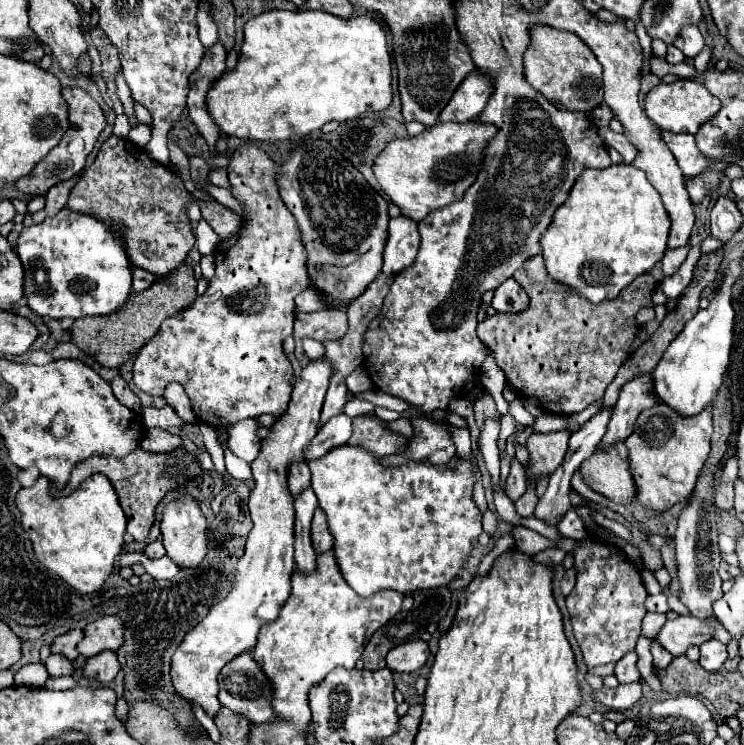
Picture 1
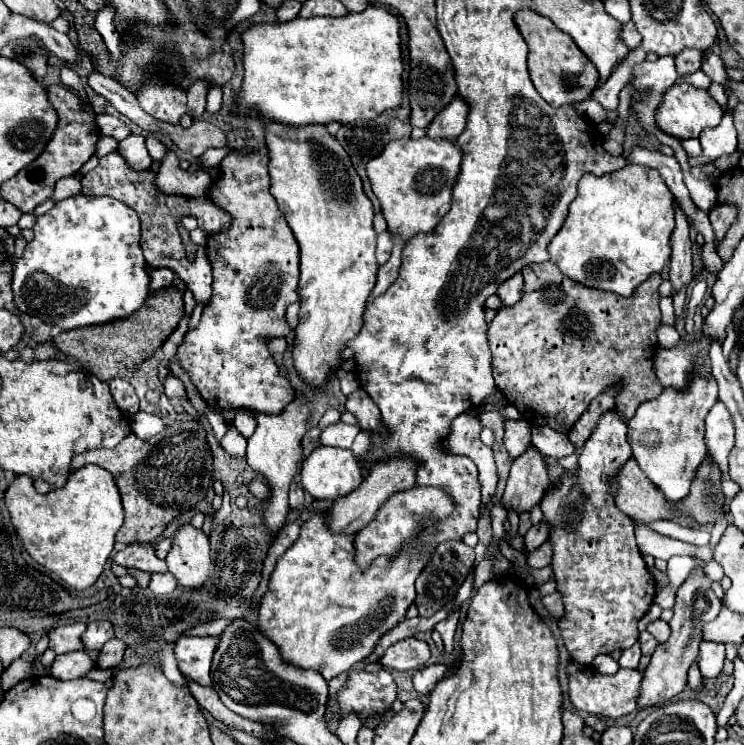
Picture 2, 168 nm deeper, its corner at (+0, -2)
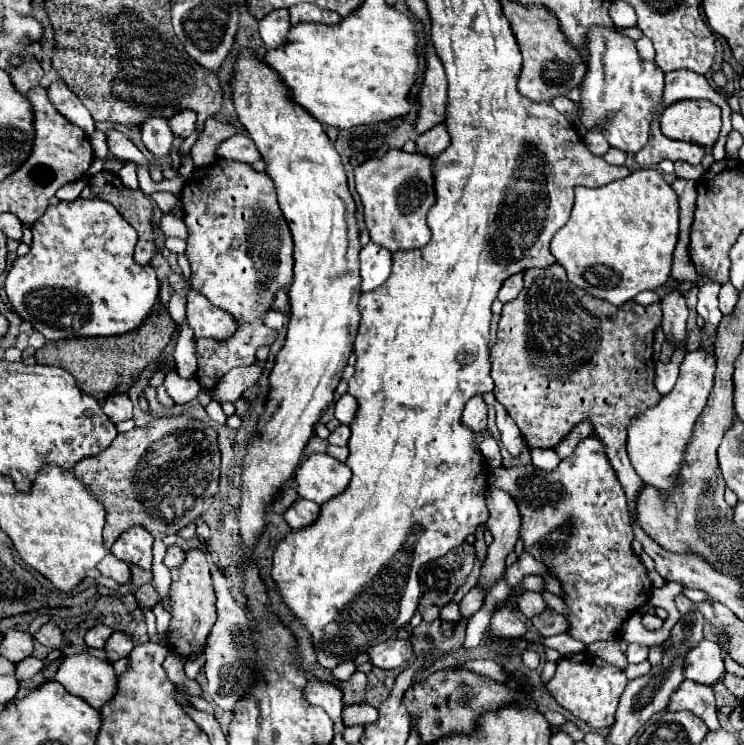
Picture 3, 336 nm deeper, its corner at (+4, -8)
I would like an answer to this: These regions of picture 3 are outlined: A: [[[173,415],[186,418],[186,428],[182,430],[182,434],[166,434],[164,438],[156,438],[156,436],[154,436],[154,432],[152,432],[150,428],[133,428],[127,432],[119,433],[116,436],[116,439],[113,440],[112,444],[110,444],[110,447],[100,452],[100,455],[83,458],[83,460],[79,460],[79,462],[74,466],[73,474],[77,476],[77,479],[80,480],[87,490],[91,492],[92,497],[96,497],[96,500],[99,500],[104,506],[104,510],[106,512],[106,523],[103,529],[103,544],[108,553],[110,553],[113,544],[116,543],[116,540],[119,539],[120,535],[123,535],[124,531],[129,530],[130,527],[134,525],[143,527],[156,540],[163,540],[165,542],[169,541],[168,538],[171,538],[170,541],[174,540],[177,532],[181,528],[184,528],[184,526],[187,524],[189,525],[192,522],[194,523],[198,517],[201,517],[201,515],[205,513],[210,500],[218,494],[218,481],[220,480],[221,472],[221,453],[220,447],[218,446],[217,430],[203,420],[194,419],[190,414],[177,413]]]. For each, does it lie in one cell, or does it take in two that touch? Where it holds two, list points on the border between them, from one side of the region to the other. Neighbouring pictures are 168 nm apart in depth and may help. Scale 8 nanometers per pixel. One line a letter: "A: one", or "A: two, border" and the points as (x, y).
A: one

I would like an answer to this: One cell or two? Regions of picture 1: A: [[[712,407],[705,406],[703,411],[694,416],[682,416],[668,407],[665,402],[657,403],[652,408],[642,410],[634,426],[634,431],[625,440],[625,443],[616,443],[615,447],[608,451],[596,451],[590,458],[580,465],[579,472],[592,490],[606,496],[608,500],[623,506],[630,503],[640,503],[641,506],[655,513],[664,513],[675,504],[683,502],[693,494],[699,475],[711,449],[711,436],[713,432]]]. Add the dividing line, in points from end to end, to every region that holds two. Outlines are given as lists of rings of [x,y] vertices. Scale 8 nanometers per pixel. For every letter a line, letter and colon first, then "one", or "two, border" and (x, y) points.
A: two, border (625, 443), (628, 451), (629, 469), (636, 491), (636, 500)

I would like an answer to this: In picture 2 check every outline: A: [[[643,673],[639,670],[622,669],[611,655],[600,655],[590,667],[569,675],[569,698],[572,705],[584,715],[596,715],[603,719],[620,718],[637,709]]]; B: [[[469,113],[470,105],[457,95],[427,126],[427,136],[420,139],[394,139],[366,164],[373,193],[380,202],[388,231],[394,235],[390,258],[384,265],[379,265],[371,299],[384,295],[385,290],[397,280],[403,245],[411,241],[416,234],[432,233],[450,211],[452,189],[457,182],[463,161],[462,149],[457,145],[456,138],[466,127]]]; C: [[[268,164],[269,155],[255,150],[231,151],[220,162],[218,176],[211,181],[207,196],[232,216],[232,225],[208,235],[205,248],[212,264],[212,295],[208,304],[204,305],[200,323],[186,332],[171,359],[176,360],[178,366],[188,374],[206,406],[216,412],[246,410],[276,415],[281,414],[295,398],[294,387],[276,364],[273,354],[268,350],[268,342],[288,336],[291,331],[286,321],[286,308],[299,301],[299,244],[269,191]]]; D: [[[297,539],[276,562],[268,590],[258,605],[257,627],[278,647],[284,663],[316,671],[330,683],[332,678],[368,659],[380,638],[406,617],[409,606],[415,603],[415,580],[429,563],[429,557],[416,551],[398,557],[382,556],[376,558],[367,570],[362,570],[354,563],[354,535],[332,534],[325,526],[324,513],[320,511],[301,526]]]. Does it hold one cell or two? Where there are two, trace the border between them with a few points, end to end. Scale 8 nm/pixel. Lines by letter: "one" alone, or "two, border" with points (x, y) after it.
A: two, border (590, 667), (606, 674), (612, 674), (620, 668)
B: two, border (426, 136), (447, 137), (455, 141)
C: one
D: one

